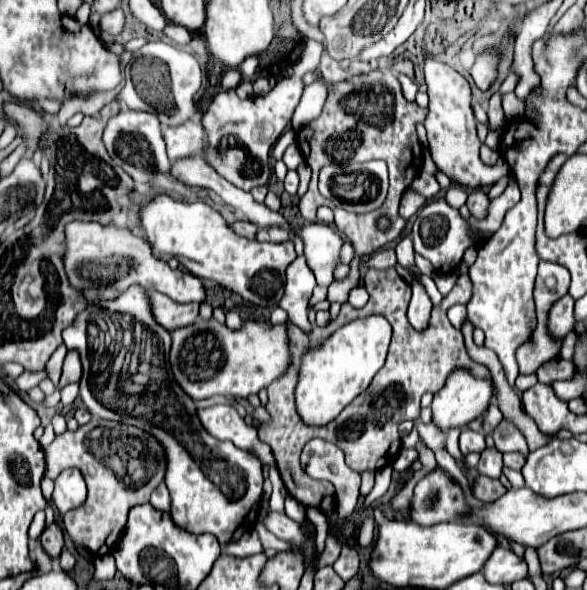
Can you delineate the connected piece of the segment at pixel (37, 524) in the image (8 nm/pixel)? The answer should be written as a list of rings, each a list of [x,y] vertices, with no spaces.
[[[39,511],[35,514],[28,531],[29,539],[36,539],[42,534],[45,525],[45,518],[44,511]]]

